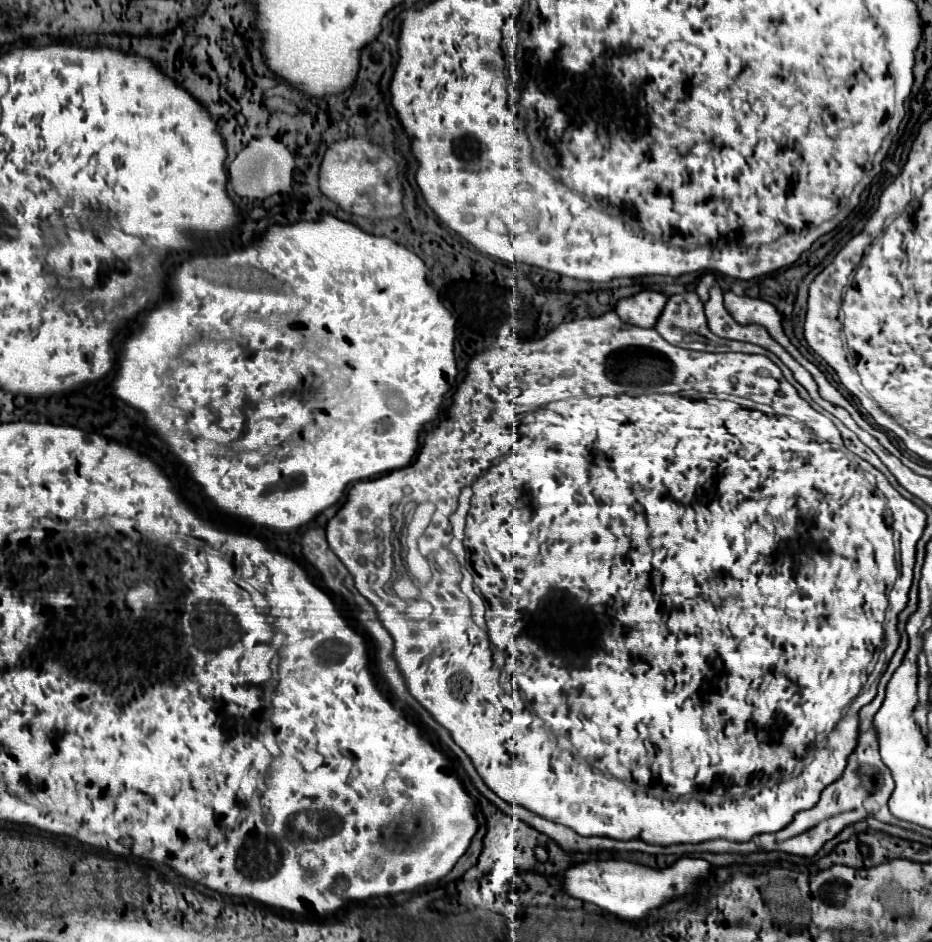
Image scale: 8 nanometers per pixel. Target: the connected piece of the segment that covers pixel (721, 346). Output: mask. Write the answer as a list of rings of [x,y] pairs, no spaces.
[[[686,291],[686,293],[678,293],[672,295],[666,305],[664,311],[660,313],[654,329],[672,345],[676,347],[684,347],[684,349],[694,349],[694,351],[744,351],[744,353],[762,353],[766,355],[768,351],[762,347],[756,347],[752,343],[740,343],[740,341],[730,341],[730,339],[718,339],[706,325],[706,317],[704,317],[704,305],[700,301],[700,297],[694,291]]]

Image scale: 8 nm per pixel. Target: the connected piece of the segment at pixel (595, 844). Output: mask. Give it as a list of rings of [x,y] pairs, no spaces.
[[[482,777],[476,781],[480,785],[476,785],[476,789],[488,797],[498,809],[502,809],[504,813],[512,815],[514,819],[518,821],[524,821],[528,823],[530,827],[538,829],[540,833],[546,833],[548,837],[552,837],[562,849],[566,851],[646,851],[646,853],[668,853],[668,847],[660,847],[660,845],[648,845],[644,841],[618,841],[618,839],[612,839],[612,837],[582,837],[578,833],[574,833],[570,827],[566,825],[560,825],[560,823],[554,823],[554,821],[548,821],[524,807],[514,807],[510,805],[508,801],[500,799],[484,781]]]

